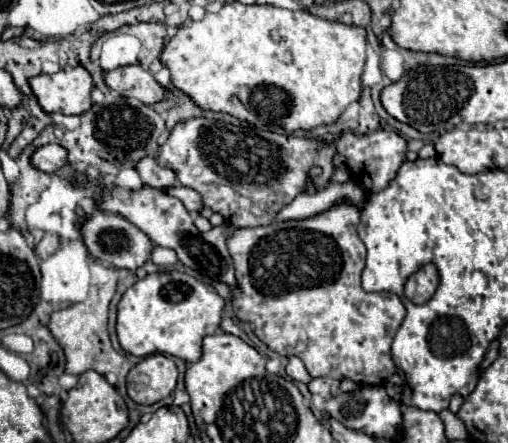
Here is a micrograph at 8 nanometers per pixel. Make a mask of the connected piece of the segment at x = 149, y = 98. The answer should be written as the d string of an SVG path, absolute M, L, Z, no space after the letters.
M125 66L105 72L105 82L111 90L127 98L137 98L143 104L155 104L165 100L165 88L155 82L151 72L143 66Z

